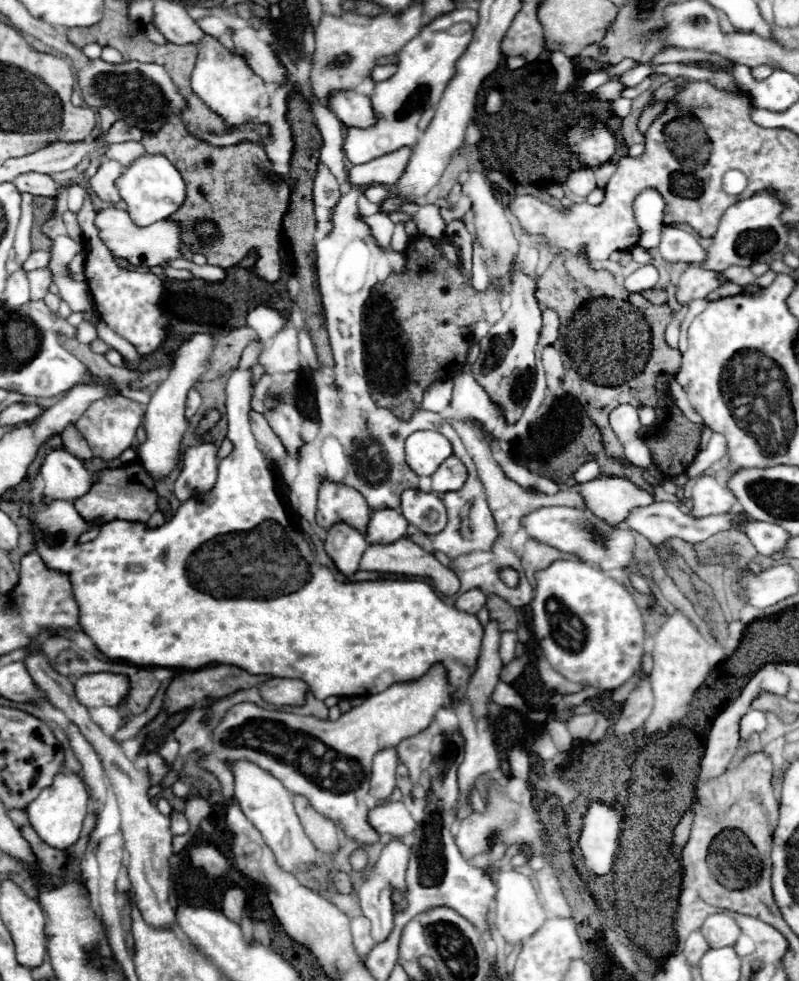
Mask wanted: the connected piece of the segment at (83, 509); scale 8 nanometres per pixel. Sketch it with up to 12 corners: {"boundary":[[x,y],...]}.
{"boundary":[[120,469],[74,505],[84,519],[148,521],[156,491],[124,481]]}

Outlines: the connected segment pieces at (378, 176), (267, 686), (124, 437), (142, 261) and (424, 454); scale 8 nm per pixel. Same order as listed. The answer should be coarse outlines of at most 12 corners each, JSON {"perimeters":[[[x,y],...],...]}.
{"perimeters":[[[412,147],[354,165],[350,183],[390,187],[406,169]],[[268,679],[260,695],[272,705],[300,707],[308,687],[300,679]],[[122,395],[94,401],[76,429],[94,457],[134,445],[144,407]],[[124,209],[96,217],[120,259],[156,267],[184,257],[182,223],[134,227]],[[416,431],[406,439],[406,463],[422,477],[450,455],[438,431]]]}

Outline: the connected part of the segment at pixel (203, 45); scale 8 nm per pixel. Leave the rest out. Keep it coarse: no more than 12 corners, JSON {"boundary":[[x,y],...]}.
{"boundary":[[204,35],[192,89],[230,127],[267,125],[266,85]]}

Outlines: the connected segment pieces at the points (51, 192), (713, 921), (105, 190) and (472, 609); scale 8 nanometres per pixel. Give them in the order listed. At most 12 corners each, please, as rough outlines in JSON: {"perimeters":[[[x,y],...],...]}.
{"perimeters":[[[24,173],[14,179],[22,193],[56,197],[66,187],[46,173]],[[728,913],[704,921],[700,933],[714,949],[732,947],[740,927]],[[104,161],[90,181],[90,191],[110,203],[122,197],[114,187],[124,167]],[[478,589],[462,593],[456,601],[460,611],[476,615],[486,597]]]}

